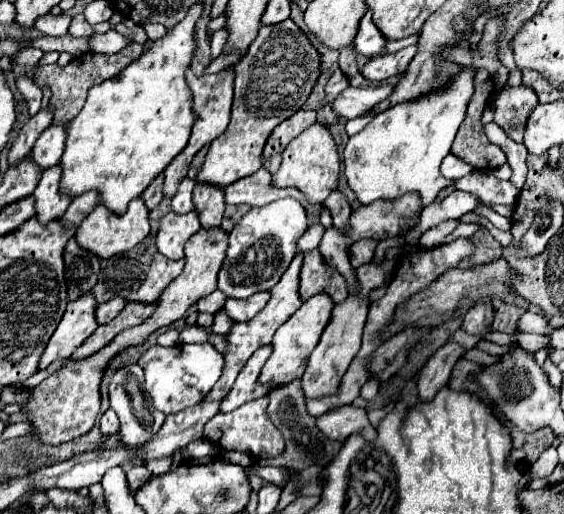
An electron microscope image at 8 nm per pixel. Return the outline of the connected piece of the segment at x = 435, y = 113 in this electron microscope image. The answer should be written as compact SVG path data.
M464 67L446 89L378 113L360 133L348 139L342 153L344 177L362 205L376 199L394 201L404 193L418 193L422 207L426 207L448 185L448 179L440 173L440 163L450 153L452 139L464 121L466 105L474 93L472 71Z

